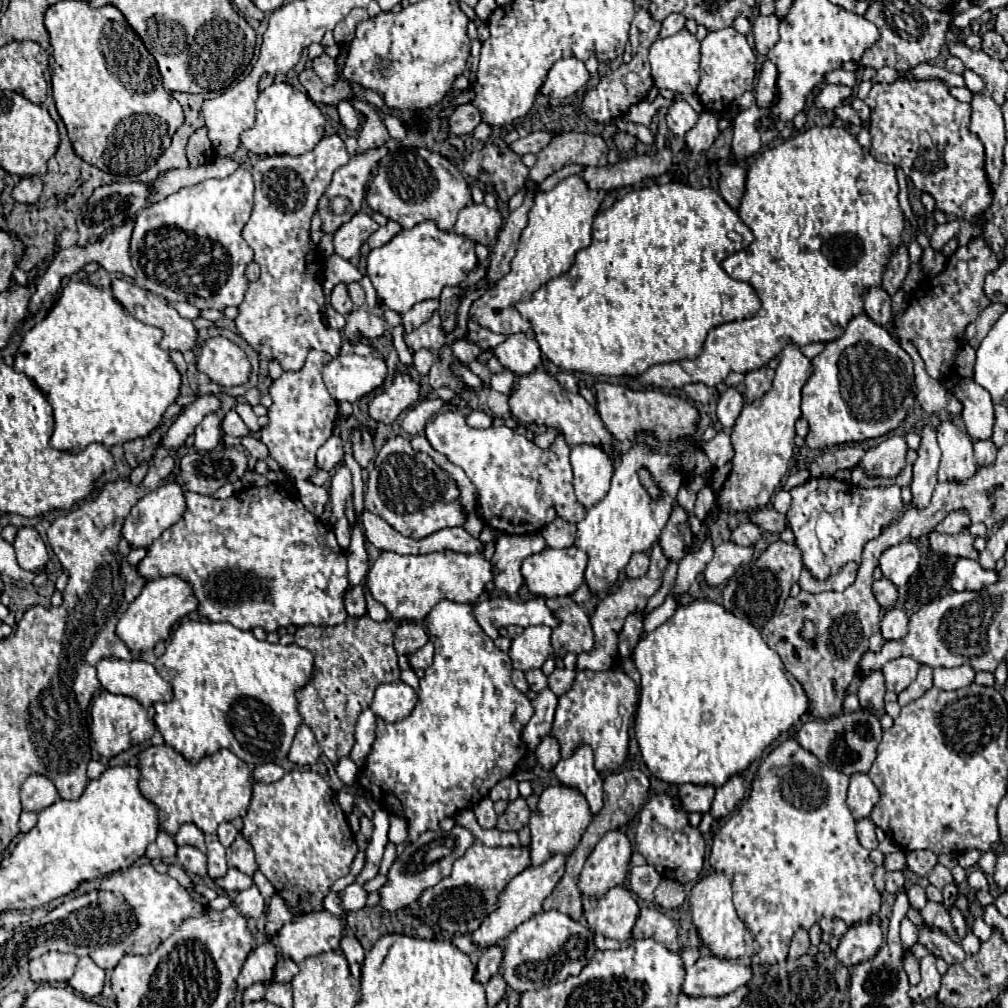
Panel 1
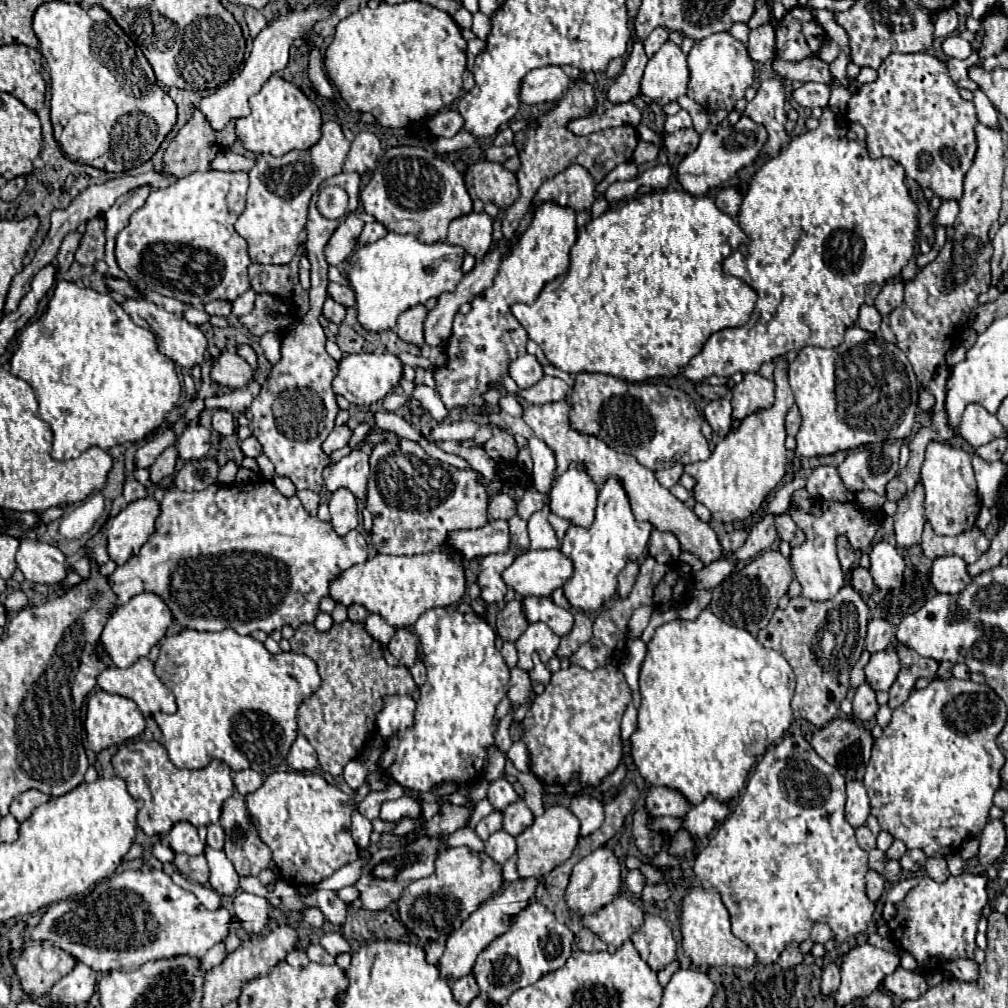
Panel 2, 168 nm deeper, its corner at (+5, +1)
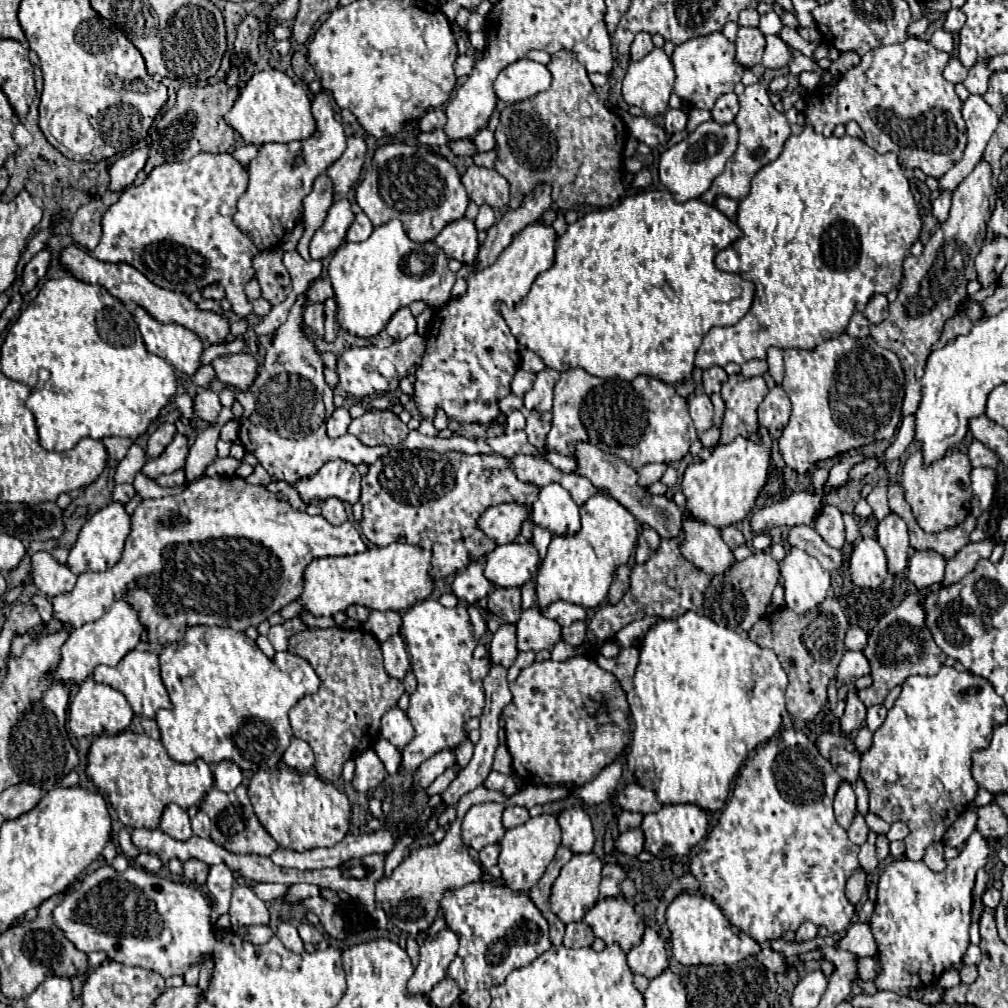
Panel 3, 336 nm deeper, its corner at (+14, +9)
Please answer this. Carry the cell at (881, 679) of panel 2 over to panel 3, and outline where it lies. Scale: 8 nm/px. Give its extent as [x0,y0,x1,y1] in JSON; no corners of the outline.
[838,651,870,685]

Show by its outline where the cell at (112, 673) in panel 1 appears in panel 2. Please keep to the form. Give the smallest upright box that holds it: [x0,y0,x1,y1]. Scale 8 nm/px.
[97,657,177,717]

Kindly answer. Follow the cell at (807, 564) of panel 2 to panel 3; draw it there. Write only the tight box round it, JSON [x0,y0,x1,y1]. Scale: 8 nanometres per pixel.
[780,547,830,615]

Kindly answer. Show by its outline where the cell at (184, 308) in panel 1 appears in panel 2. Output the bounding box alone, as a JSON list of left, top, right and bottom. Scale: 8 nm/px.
[183,307,209,325]

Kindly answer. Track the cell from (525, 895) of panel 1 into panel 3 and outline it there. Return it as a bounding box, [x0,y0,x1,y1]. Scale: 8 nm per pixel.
[408,929,460,993]

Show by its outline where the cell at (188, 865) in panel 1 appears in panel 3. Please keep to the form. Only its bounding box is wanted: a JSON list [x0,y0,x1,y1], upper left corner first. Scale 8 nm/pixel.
[182,859,208,885]

